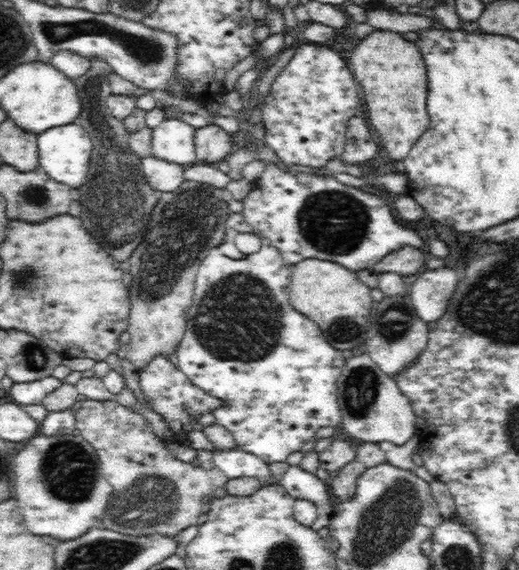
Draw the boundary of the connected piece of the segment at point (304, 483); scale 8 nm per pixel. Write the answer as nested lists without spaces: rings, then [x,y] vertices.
[[[290,466],[279,483],[293,498],[305,499],[317,506],[318,516],[311,524],[311,529],[318,531],[328,526],[334,516],[334,510],[326,481],[319,480],[317,475],[300,467]]]

